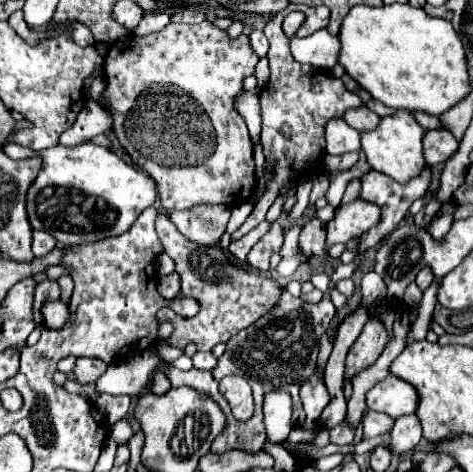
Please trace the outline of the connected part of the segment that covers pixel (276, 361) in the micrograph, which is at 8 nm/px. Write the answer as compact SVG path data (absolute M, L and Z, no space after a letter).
M285 288L277 306L271 312L263 314L255 324L243 328L241 332L231 336L231 340L227 340L227 348L225 348L223 356L217 360L217 366L213 370L191 368L189 372L181 372L177 368L171 368L167 372L167 378L171 380L173 388L179 388L179 386L195 388L195 390L211 396L221 406L221 410L225 412L225 416L227 416L225 430L213 440L211 452L219 454L219 452L227 452L231 448L259 452L263 450L263 444L267 440L266 434L255 435L254 440L248 447L241 446L241 442L245 438L249 440L249 420L241 422L241 420L233 418L228 402L218 389L221 380L218 378L223 378L223 376L243 376L243 378L247 378L247 382L253 388L253 396L255 396L257 404L263 404L263 396L271 390L289 392L293 404L293 422L298 426L305 422L305 410L303 410L303 404L301 404L301 398L299 398L301 378L311 376L315 372L319 340L329 330L335 314L337 314L337 308L333 306L329 292L323 294L321 302L307 304L303 298L291 296L289 290Z

